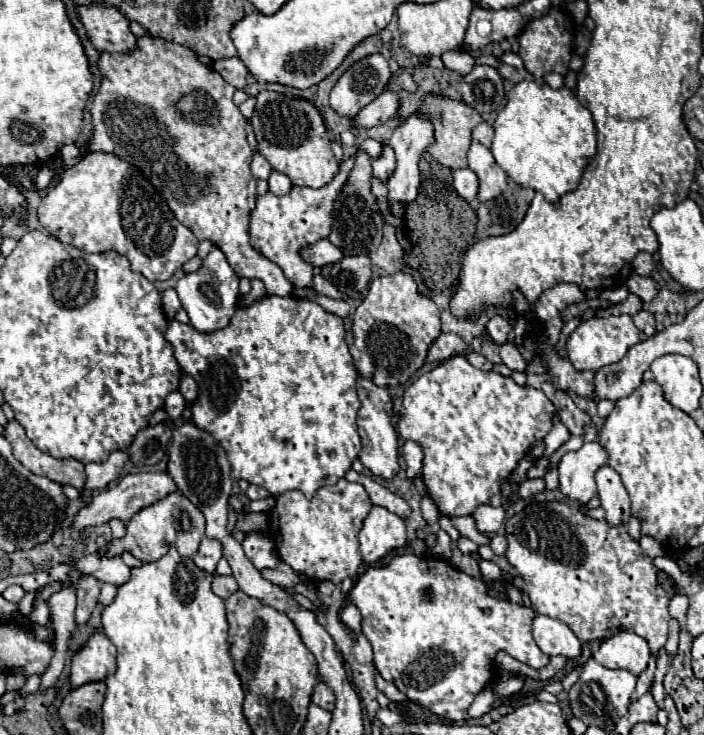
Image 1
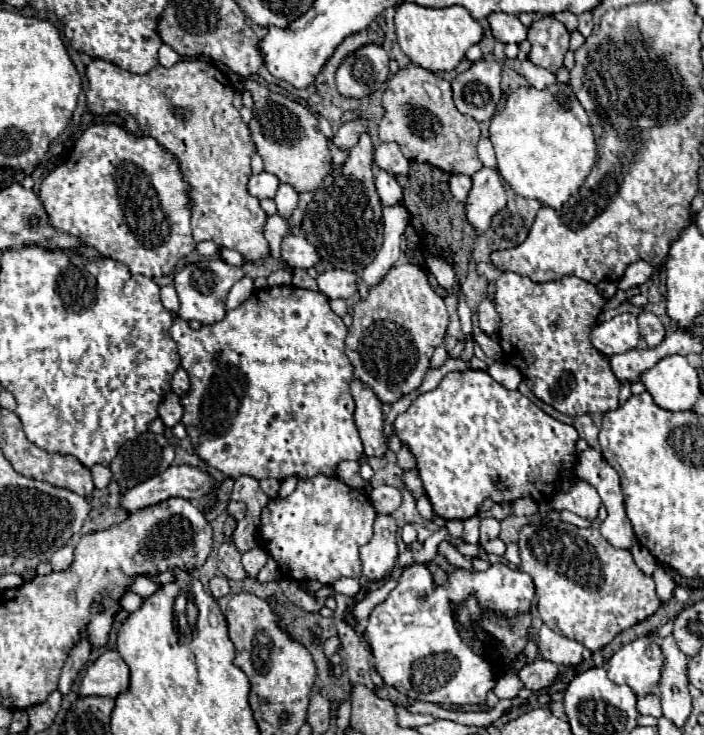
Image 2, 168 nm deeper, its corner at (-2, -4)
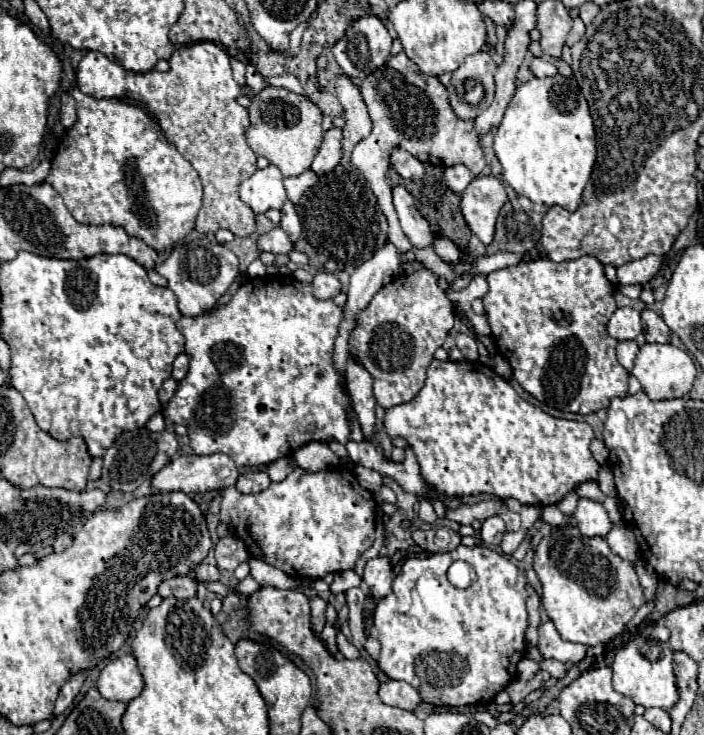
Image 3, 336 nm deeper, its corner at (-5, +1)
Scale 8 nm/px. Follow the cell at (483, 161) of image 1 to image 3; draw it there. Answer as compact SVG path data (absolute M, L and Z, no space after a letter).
M478 176L462 194L460 210L470 230L490 244L500 208L506 204L506 190L496 176Z

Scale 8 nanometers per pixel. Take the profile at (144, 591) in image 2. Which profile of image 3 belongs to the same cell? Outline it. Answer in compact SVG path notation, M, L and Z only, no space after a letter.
M176 576L176 578L170 578L170 580L164 580L160 586L158 586L158 594L162 598L168 598L168 596L176 596L176 598L192 598L196 594L196 582L186 578L186 576Z

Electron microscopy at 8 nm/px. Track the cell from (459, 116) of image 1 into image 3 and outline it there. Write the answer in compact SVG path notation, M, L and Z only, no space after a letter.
M406 52L390 56L382 68L364 78L360 84L360 92L368 106L368 114L372 118L374 128L370 136L354 148L352 162L370 182L370 188L378 198L378 204L388 220L388 240L394 242L398 250L408 252L412 250L412 244L400 228L396 210L392 206L392 192L390 186L386 186L386 166L390 164L388 162L390 148L400 146L410 154L414 154L420 162L430 162L438 166L464 164L474 176L480 176L482 170L486 168L480 138L474 128L474 120L462 120L454 114L448 90L438 80L438 76L420 72L420 68L406 56Z

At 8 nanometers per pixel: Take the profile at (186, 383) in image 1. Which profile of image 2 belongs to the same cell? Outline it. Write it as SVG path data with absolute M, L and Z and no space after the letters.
M179 367L179 369L175 371L175 375L173 375L173 379L171 379L171 387L173 387L173 391L175 391L179 397L183 397L183 395L189 391L189 375L187 375L187 371L185 371L183 367Z

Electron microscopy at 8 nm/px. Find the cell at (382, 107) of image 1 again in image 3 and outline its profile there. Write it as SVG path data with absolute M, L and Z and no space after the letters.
M330 128L324 134L324 144L320 146L310 170L314 170L318 176L326 174L334 170L340 158L342 158L342 128Z

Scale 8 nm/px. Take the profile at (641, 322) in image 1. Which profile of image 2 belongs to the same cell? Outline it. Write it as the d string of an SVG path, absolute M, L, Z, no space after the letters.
M643 311L639 313L639 333L647 341L647 347L657 347L665 337L665 327L657 319L657 315Z

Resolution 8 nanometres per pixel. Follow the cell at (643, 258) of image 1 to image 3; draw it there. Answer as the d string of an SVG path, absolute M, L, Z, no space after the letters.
M648 254L646 258L628 262L628 264L618 268L618 282L622 286L628 286L628 284L646 284L648 280L652 280L656 276L656 272L660 270L662 260L664 260L664 256Z

